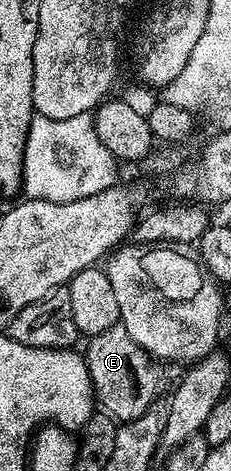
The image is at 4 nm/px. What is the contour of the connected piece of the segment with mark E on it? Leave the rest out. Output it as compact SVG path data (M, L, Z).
M122 326L108 329L99 335L89 336L90 343L84 350L84 358L88 365L88 377L94 390L97 406L105 414L119 424L132 421L142 415L143 409L155 402L154 387L146 383L150 379L150 366L152 360Z

